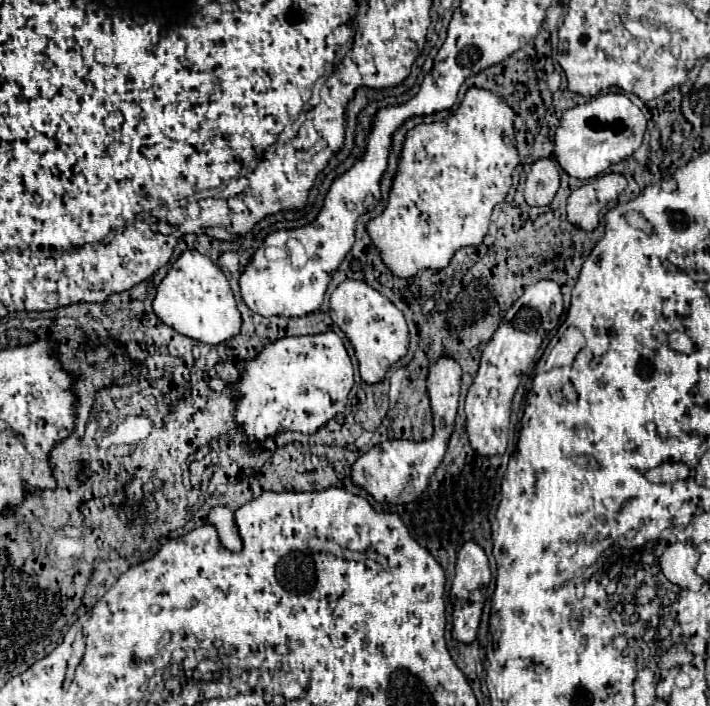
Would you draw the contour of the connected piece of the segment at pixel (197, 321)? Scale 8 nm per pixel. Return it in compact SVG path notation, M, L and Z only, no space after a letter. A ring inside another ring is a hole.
M195 249L185 251L173 263L167 277L157 287L153 311L165 325L173 327L177 333L207 345L219 345L235 337L241 331L243 323L225 273L207 255L201 255Z

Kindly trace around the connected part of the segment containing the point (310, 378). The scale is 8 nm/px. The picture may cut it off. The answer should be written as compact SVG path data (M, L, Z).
M325 331L325 333L319 333L319 335L305 335L305 337L285 337L285 339L279 339L279 341L275 341L275 343L265 345L265 349L263 349L253 361L243 361L243 365L245 365L245 373L243 373L241 381L235 383L235 385L231 385L233 395L239 397L239 401L237 401L237 411L235 411L235 421L237 421L237 423L243 423L245 435L247 435L251 441L255 441L255 443L261 441L261 439L265 439L265 437L273 437L273 435L277 435L279 431L287 431L287 429L289 429L289 431L299 431L299 433L315 433L315 431L321 429L329 419L333 419L337 413L341 413L341 411L345 409L345 401L347 401L349 391L351 391L351 387L353 387L353 383L355 383L355 377L353 377L353 363L351 363L349 355L347 355L347 349L345 349L341 337L339 337L337 333L333 333L333 331Z

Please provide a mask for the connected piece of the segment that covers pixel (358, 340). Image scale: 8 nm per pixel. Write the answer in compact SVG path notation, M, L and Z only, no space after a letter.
M345 279L333 293L331 293L331 311L333 323L349 337L355 355L359 359L361 379L365 383L379 383L383 381L387 369L397 363L407 353L407 323L403 313L379 291L369 287L365 281Z

